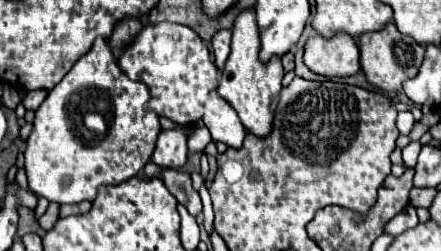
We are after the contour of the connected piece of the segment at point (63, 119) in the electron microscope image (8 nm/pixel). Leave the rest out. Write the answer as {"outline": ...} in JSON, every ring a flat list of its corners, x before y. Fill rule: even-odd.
{"outline":[[97,36,93,48,81,56,81,60,77,60,71,70,77,72,73,80,77,80,81,88,85,88,85,84,93,84,93,88,101,88,101,92,109,96,109,104,113,104,113,116,109,116,109,132,105,132,105,140,99,140,97,144,81,144,81,140,73,136,73,124,69,124,69,112,65,112,65,104,69,104,65,80,61,80,37,108,33,132,25,148,25,170,29,188,37,196,45,196,49,202,57,204,75,204,83,200,93,202,99,186,121,184,133,178,151,158,161,132,159,116,145,108,149,98,147,86,131,80,119,70,117,60,103,36],[89,68,105,68,105,80,101,80,101,76,89,76]]}

